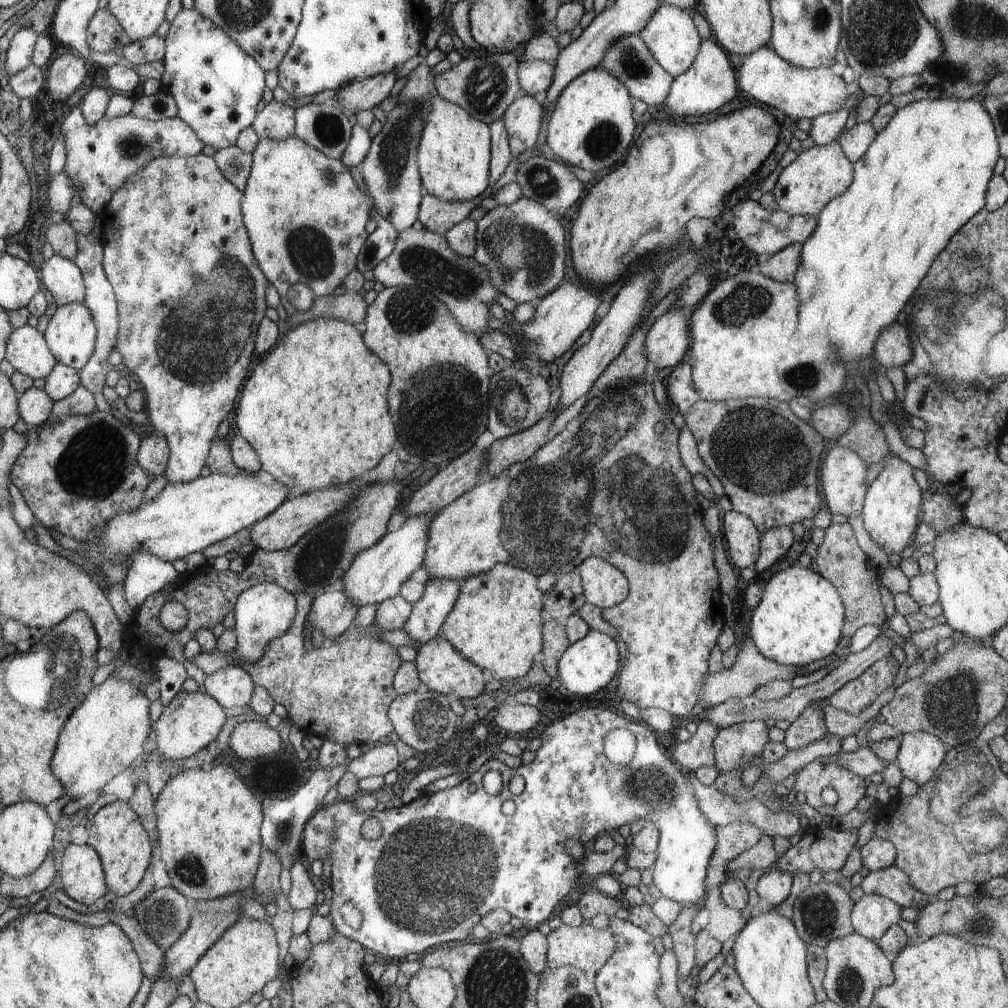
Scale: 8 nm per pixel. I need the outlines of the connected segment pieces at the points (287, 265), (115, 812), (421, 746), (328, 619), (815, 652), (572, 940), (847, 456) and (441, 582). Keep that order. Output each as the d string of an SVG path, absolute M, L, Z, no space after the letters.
M295 136L286 140L263 138L252 156L252 168L244 188L242 214L245 215L246 226L250 226L250 242L254 242L257 262L278 291L280 304L290 317L297 310L286 298L288 288L292 284L306 284L314 296L332 295L356 269L358 254L366 242L366 224L370 219L377 218L378 212L374 198L358 188L341 159L334 160L322 154L303 139Z
M118 799L102 807L93 817L89 817L85 827L89 835L87 845L94 847L102 860L108 890L112 890L117 897L126 896L144 878L152 856L150 835L146 832L141 818L138 818L129 803Z
M416 689L415 691L397 695L396 700L389 707L389 719L393 722L394 730L399 739L417 750L422 756L428 750L434 750L438 744L442 745L444 738L454 738L456 732L456 714L451 710L448 698L437 692Z
M344 590L325 591L313 598L306 621L312 630L320 630L326 640L333 640L351 627L358 609L358 604L354 604Z
M800 564L774 574L762 592L760 604L746 618L748 634L756 648L768 659L781 665L801 667L834 652L842 636L844 605L840 592L829 579Z
M561 925L551 930L546 938L549 939L550 968L570 965L581 969L593 977L602 966L613 956L617 950L617 938L610 927L597 929L593 925L580 925L577 927Z
M835 445L826 454L822 462L822 494L825 495L826 506L834 514L842 514L846 518L854 518L863 514L865 497L869 488L866 486L867 471L870 465L866 464L854 450Z
M429 577L422 598L413 604L410 618L403 624L403 631L419 646L440 634L461 594L461 584L448 578Z

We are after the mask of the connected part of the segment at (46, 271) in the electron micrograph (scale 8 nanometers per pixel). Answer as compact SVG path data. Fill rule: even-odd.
M55 254L45 260L40 270L44 291L52 294L58 307L73 302L80 304L85 300L85 278L77 263Z

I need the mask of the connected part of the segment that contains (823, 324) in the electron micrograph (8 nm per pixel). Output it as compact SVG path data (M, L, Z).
M921 94L918 100L897 110L888 126L882 132L877 132L876 140L870 144L866 154L853 162L853 184L842 196L837 196L825 206L818 215L817 230L814 230L801 246L801 264L798 266L793 283L798 288L798 294L802 294L802 334L810 334L816 330L818 332L824 330L826 334L830 334L830 342L834 342L834 346L840 350L840 358L844 360L844 364L854 361L857 357L862 360L873 356L878 336L882 334L882 330L897 322L898 314L905 310L905 306L912 300L926 273L937 260L938 254L949 245L950 238L977 212L984 209L988 182L995 175L994 166L998 158L1000 158L999 144L992 119L984 105L974 100L974 97L963 100L952 96L932 100Z

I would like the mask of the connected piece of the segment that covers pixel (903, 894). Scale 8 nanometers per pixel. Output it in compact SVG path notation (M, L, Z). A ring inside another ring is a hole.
M896 865L884 868L880 872L869 872L861 882L865 894L885 896L898 903L898 906L922 910L928 906L932 898L916 890L906 872L902 872Z

